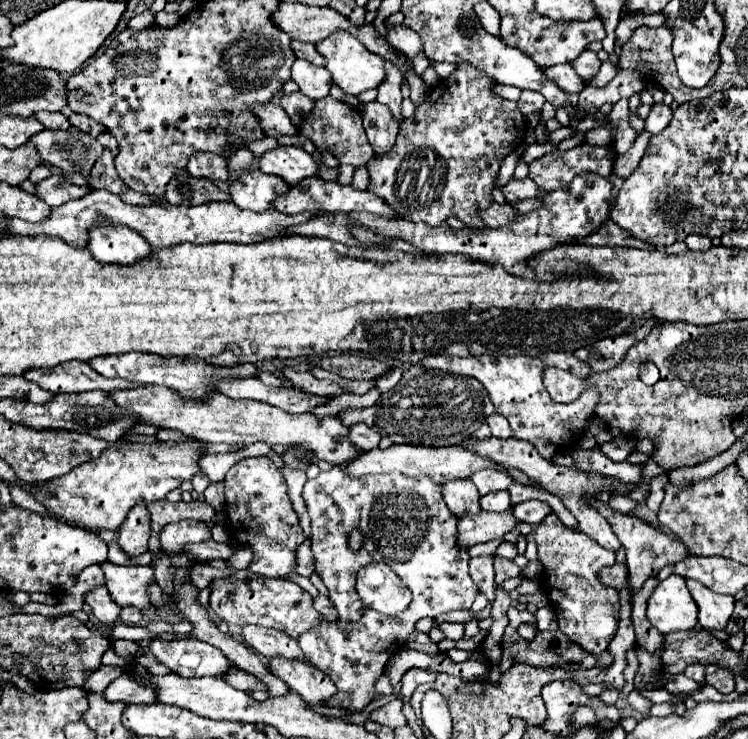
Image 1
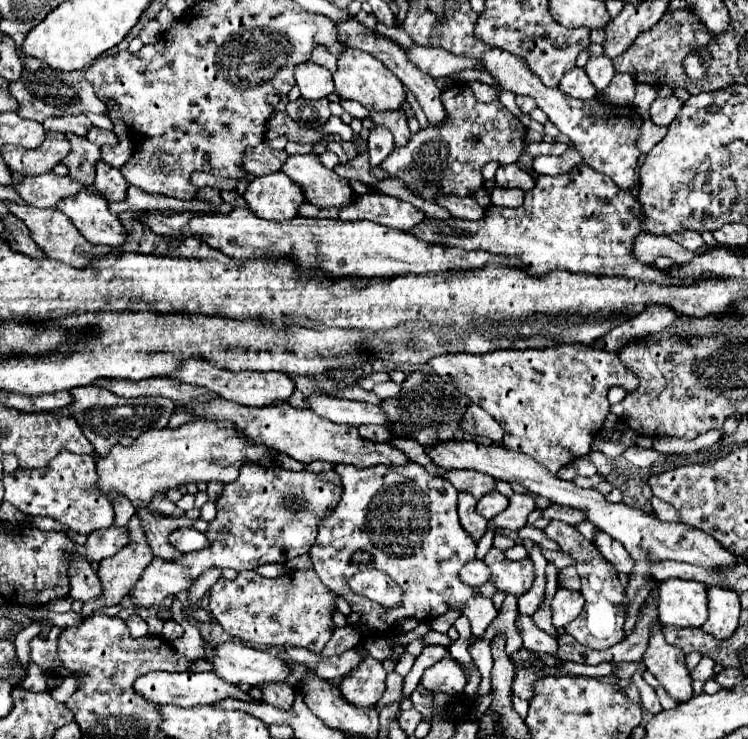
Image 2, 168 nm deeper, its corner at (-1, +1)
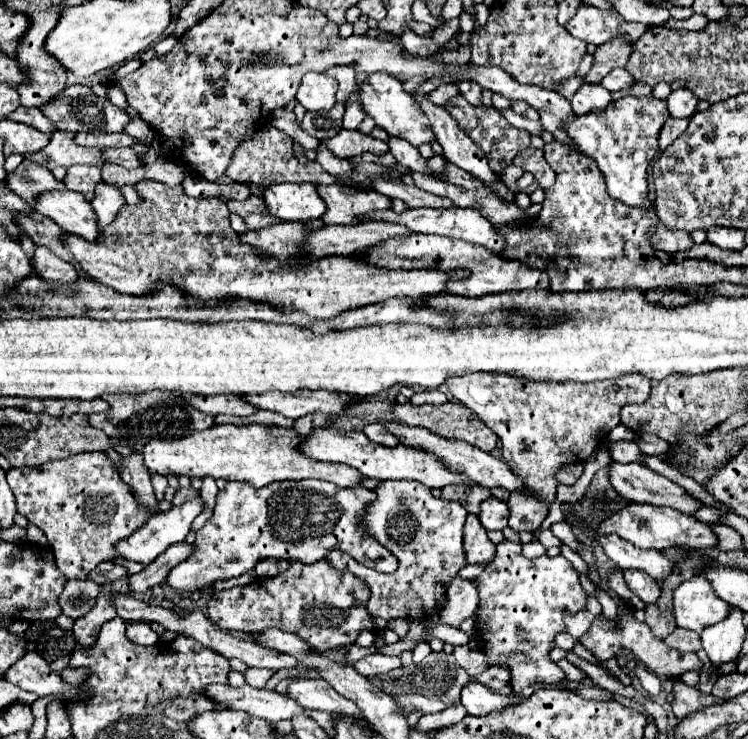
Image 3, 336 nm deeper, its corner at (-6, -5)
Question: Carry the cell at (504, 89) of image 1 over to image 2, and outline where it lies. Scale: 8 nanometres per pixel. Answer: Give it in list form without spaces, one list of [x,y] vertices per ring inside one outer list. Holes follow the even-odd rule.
[[[471,82],[469,86],[473,86],[473,94],[479,102],[499,100],[499,90],[495,86],[489,86],[489,84],[483,84],[483,82]]]

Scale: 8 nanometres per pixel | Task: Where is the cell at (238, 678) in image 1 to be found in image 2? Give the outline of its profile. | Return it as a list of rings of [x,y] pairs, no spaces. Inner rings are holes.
[[[269,682],[269,684],[259,684],[263,692],[263,700],[287,710],[293,704],[295,690],[287,682]]]

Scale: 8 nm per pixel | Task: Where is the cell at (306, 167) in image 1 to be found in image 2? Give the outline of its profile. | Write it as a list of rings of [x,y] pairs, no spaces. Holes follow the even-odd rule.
[[[313,152],[289,156],[281,172],[285,172],[303,188],[307,200],[313,200],[313,204],[321,204],[321,208],[349,204],[349,196],[353,196],[349,182],[337,176],[333,170],[325,168],[319,156]]]

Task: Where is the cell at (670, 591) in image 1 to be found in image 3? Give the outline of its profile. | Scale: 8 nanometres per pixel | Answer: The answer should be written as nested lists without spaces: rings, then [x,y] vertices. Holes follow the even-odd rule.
[[[694,576],[676,588],[674,614],[680,628],[700,634],[704,626],[722,622],[730,614],[730,604],[714,594],[714,588],[706,578]]]

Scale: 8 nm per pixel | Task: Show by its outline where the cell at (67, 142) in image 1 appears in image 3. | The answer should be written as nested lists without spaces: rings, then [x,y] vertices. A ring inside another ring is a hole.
[[[70,166],[64,178],[68,190],[82,194],[88,202],[94,198],[94,188],[100,182],[100,168],[96,166]]]

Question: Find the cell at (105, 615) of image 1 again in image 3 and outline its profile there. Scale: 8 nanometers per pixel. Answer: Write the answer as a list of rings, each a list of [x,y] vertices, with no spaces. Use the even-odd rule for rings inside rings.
[[[106,452],[72,454],[70,458],[36,466],[34,470],[10,468],[6,476],[8,476],[10,490],[16,496],[18,514],[24,514],[32,524],[36,524],[46,534],[56,558],[56,568],[66,578],[88,578],[88,572],[94,570],[98,562],[116,558],[118,550],[114,544],[128,538],[134,530],[142,528],[152,516],[152,512],[146,510],[146,506],[142,506],[136,500],[128,484],[124,484],[118,466],[108,458]]]

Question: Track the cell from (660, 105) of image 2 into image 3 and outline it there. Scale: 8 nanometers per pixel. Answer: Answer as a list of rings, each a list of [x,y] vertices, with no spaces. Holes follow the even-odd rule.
[[[678,88],[670,94],[670,98],[666,100],[668,102],[668,110],[670,110],[670,116],[674,118],[688,118],[696,112],[696,106],[698,106],[698,96],[688,90],[688,88]]]

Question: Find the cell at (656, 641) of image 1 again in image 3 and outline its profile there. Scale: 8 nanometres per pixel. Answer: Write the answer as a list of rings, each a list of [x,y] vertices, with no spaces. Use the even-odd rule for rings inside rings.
[[[676,680],[674,682],[674,704],[672,704],[672,712],[678,720],[706,708],[706,706],[714,706],[714,704],[720,704],[722,700],[712,696],[712,694],[704,694],[700,692],[698,688],[692,688],[692,686],[686,686],[682,680]]]

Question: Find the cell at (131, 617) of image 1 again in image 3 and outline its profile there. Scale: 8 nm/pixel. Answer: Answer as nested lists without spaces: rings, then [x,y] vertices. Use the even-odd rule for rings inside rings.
[[[138,622],[138,624],[130,624],[128,630],[126,630],[126,636],[136,642],[136,644],[142,644],[142,646],[152,646],[152,644],[158,644],[160,636],[150,628],[150,624],[146,622]]]

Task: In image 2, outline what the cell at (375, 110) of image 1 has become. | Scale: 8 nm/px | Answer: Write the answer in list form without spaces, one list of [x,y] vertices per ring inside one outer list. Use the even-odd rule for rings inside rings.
[[[373,126],[369,130],[367,142],[369,142],[369,158],[373,166],[379,166],[381,160],[385,160],[385,156],[395,148],[393,134],[385,126]]]

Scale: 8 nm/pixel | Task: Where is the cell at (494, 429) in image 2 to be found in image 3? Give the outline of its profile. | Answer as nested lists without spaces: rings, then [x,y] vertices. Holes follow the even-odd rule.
[[[446,402],[442,406],[432,406],[432,404],[422,404],[422,406],[414,406],[414,404],[398,404],[394,406],[394,414],[396,418],[400,418],[404,424],[408,426],[422,426],[422,428],[428,428],[430,432],[442,436],[442,438],[448,438],[448,440],[460,440],[460,442],[466,442],[466,444],[472,444],[484,452],[492,452],[496,448],[496,442],[498,442],[498,436],[466,406],[462,404],[452,404],[452,402]]]

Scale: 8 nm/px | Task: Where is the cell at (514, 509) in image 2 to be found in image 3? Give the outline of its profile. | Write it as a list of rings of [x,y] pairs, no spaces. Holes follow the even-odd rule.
[[[464,374],[462,378],[450,378],[448,390],[456,400],[470,408],[486,426],[490,426],[502,442],[502,460],[538,494],[538,498],[524,498],[526,494],[510,494],[508,526],[516,532],[536,532],[548,514],[550,504],[556,498],[556,470],[562,464],[584,462],[602,444],[604,436],[620,424],[620,410],[624,404],[642,404],[650,394],[650,382],[646,378],[618,378],[618,382],[526,382],[524,378],[510,378],[508,374]]]

